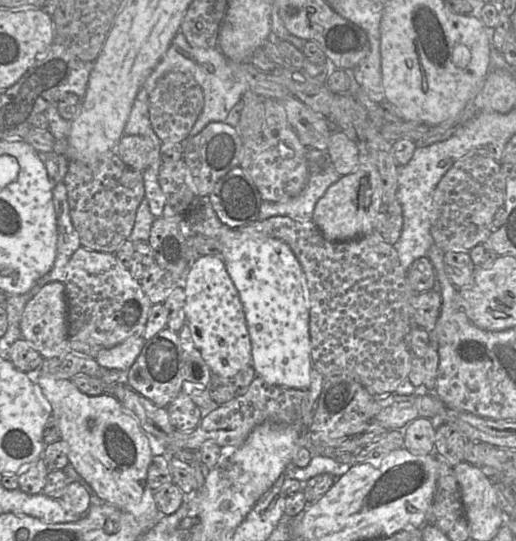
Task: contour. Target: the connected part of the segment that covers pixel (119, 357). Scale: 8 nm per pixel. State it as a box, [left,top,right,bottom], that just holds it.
[95,336,145,371]

